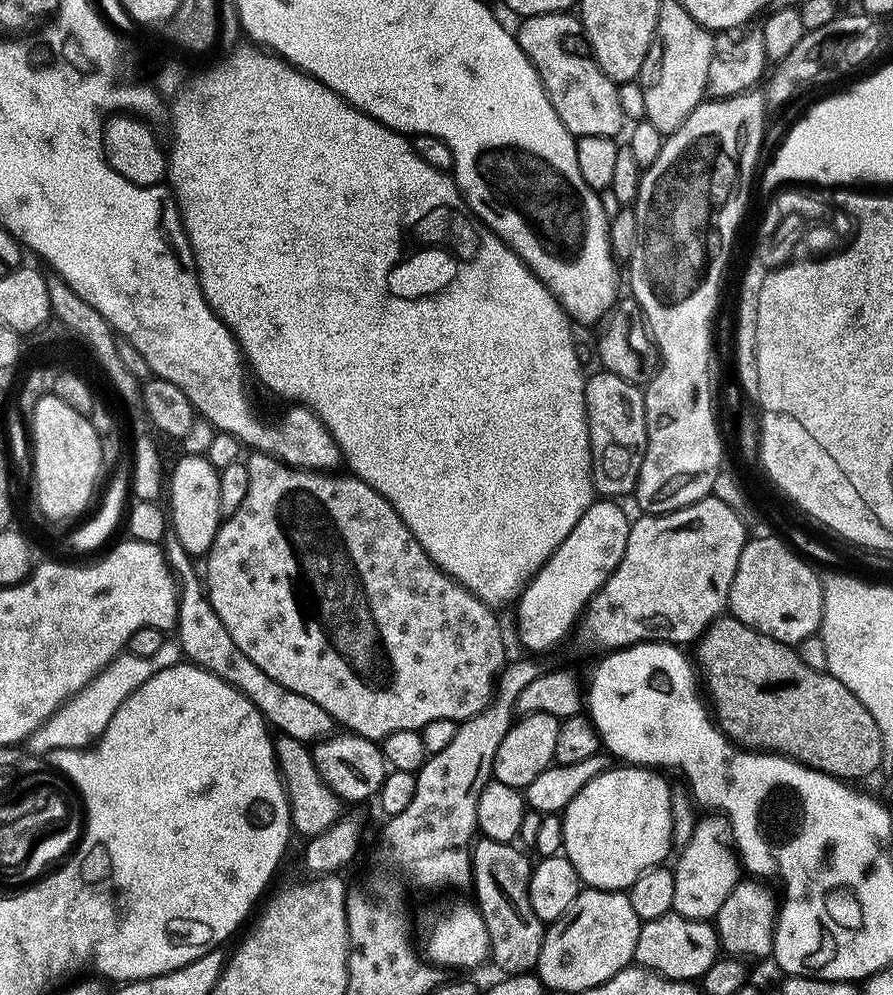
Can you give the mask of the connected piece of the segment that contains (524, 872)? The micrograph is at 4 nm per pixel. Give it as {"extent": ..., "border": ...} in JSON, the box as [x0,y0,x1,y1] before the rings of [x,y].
{"extent":[471,838,546,977],"border":[[[483,838],[473,843],[471,883],[476,883],[475,903],[488,923],[492,939],[491,955],[509,977],[528,974],[539,965],[540,945],[544,943],[546,926],[536,919],[530,906],[530,878],[534,867],[516,844],[503,844]]]}

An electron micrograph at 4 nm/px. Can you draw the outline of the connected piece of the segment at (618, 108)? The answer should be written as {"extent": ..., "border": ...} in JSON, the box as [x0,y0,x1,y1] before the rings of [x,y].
{"extent":[515,12,624,140],"border":[[[555,12],[530,16],[521,19],[519,23],[520,32],[515,33],[515,38],[538,70],[554,110],[558,110],[558,118],[562,118],[566,130],[570,130],[570,134],[577,138],[585,136],[610,140],[619,137],[619,132],[624,128],[621,89],[601,70],[595,57],[586,54],[582,47],[579,15]]]}

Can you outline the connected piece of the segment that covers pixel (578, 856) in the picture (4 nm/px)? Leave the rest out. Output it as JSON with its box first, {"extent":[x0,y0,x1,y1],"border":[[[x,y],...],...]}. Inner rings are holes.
{"extent":[563,766,676,892],"border":[[[612,766],[607,772],[596,776],[590,782],[590,786],[586,786],[586,790],[582,790],[582,794],[578,794],[578,798],[574,798],[574,802],[570,802],[568,811],[563,813],[564,818],[564,850],[563,855],[567,856],[568,861],[574,866],[574,870],[578,870],[581,881],[588,888],[596,888],[599,892],[624,892],[634,886],[634,882],[638,882],[638,878],[644,872],[649,872],[651,868],[659,868],[665,863],[664,860],[672,852],[672,835],[676,832],[676,820],[672,817],[672,788],[668,785],[667,775],[661,774],[659,771],[651,768],[638,768],[635,766]]]}

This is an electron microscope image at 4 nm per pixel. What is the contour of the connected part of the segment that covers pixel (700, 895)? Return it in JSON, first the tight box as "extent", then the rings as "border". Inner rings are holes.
{"extent":[674,828,742,922],"border":[[[700,828],[692,836],[688,849],[674,864],[674,912],[684,922],[712,922],[726,906],[726,898],[734,894],[741,883],[742,864],[734,855],[733,849],[724,845],[720,832],[716,828]]]}

